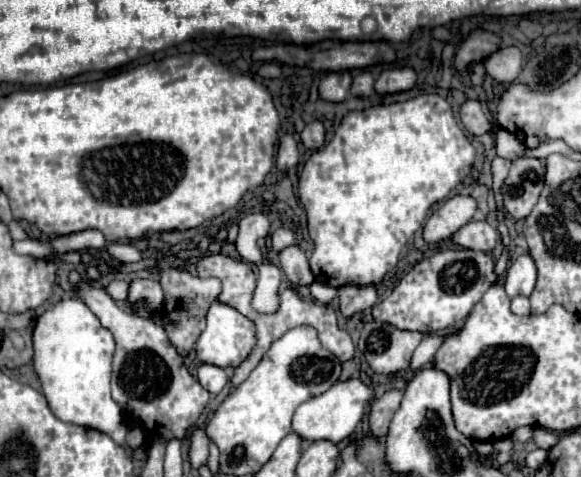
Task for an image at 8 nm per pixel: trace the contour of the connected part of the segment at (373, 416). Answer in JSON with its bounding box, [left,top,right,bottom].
[369,389,403,437]

